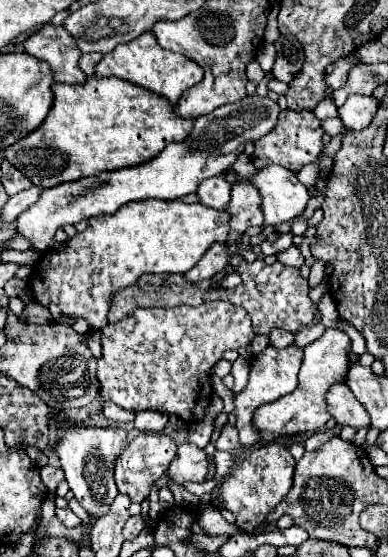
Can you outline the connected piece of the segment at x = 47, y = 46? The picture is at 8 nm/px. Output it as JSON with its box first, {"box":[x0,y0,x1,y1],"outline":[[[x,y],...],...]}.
{"box":[25,24,87,84],"outline":[[[47,24],[47,30],[35,32],[31,38],[25,40],[27,54],[43,60],[49,64],[55,82],[61,84],[83,84],[87,76],[79,70],[79,48],[71,34],[67,34],[61,26]]]}

